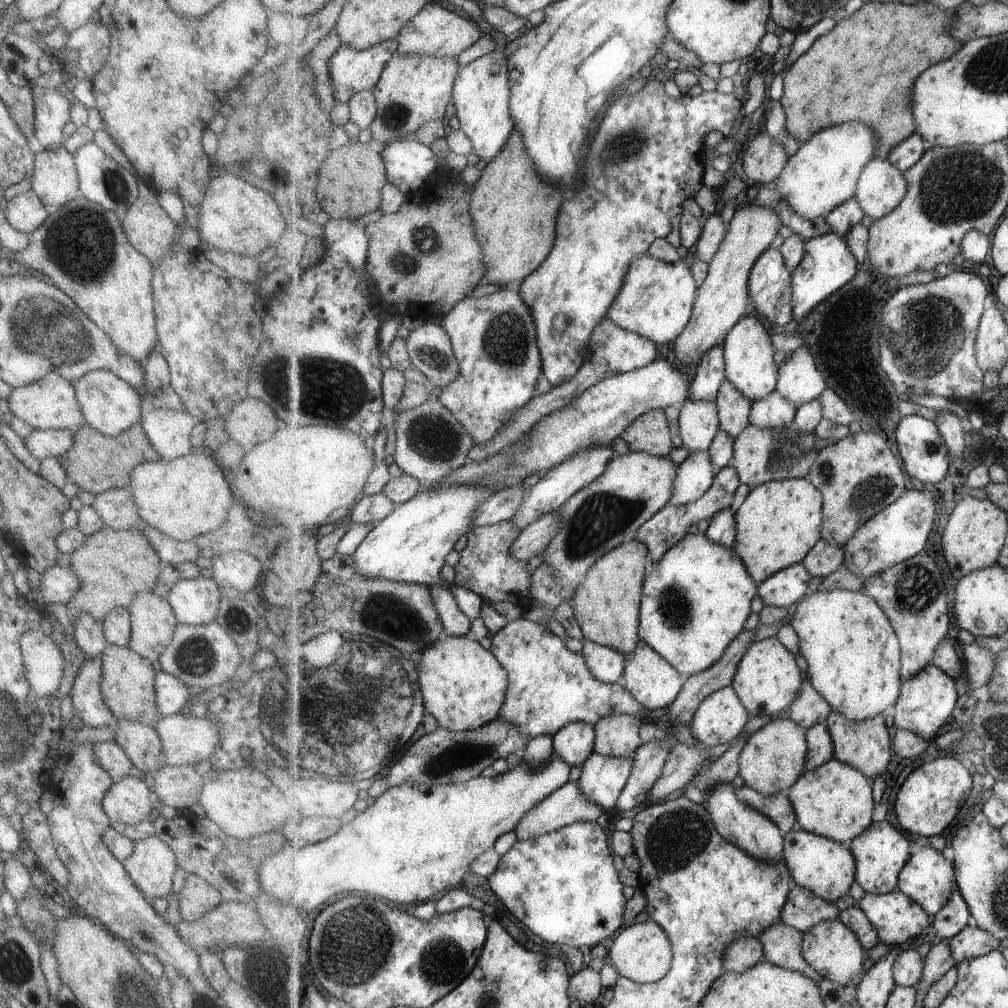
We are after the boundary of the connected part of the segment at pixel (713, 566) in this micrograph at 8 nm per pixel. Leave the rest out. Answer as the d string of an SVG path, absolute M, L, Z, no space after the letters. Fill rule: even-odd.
M706 532L687 534L660 561L651 562L643 581L640 636L680 673L693 676L706 671L722 659L727 648L745 631L751 616L751 602L758 595L758 582L736 550L714 541ZM665 598L683 598L683 602L665 602Z

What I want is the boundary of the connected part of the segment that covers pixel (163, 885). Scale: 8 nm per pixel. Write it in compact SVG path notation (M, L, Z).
M157 836L133 841L131 854L121 865L147 901L168 897L176 863L173 852Z

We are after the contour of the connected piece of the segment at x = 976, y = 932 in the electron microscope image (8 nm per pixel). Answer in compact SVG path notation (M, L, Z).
M970 924L958 935L951 937L950 949L957 963L985 956L999 948L1001 939L986 930Z

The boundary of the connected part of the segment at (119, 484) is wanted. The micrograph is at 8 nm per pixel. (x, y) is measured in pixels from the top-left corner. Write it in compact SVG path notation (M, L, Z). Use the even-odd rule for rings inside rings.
M139 423L116 435L107 436L81 424L73 430L72 447L57 462L63 467L66 482L75 484L82 491L97 494L109 489L120 489L128 485L129 473L134 466L157 460L158 454L144 435Z

